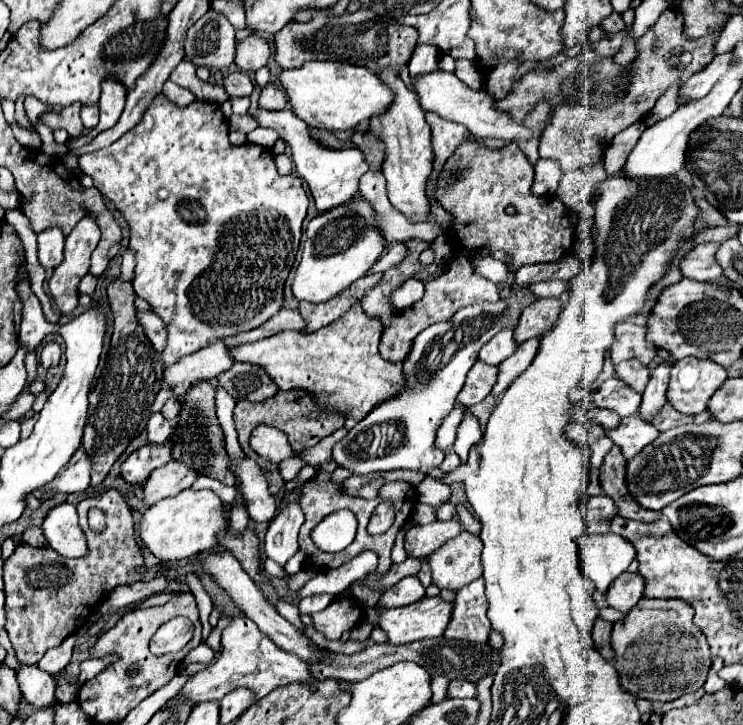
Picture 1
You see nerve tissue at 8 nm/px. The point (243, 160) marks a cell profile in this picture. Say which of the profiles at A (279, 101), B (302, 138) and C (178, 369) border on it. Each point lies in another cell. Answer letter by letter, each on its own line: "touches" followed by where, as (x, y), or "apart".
A: apart
B: touches (301, 179)
C: touches (193, 352)

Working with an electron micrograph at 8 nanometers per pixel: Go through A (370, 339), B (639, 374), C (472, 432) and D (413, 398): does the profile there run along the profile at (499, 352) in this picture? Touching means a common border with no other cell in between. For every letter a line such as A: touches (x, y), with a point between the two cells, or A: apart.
A: apart
B: apart
C: apart
D: touches (493, 337)

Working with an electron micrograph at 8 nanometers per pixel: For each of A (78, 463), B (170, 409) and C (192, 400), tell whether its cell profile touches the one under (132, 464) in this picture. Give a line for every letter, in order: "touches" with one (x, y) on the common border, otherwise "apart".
A: apart
B: apart
C: touches (169, 450)

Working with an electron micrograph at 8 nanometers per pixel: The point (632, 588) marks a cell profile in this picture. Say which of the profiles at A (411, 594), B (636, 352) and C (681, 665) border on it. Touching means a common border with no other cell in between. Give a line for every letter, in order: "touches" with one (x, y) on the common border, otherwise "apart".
A: apart
B: apart
C: touches (633, 606)

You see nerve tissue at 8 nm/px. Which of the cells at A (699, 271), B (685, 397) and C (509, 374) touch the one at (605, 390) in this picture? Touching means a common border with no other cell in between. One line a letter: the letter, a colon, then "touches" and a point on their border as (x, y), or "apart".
A: apart
B: apart
C: apart

